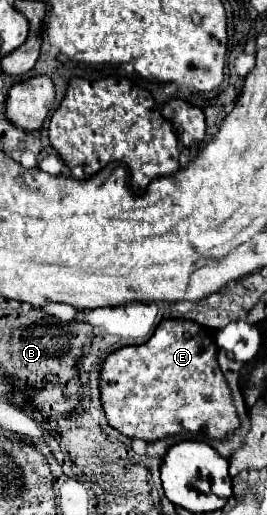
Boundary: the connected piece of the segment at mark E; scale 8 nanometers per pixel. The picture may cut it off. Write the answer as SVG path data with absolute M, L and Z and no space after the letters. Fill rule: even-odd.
M163 319L147 343L113 351L103 363L99 383L107 423L131 439L143 439L151 443L171 435L189 435L197 441L221 441L241 425L233 405L231 389L217 365L217 345L213 333L199 323L185 319Z

